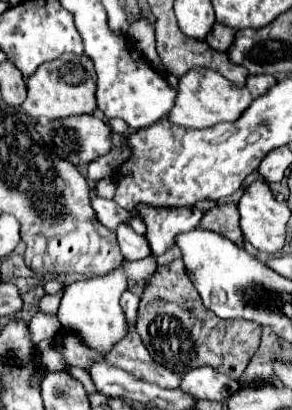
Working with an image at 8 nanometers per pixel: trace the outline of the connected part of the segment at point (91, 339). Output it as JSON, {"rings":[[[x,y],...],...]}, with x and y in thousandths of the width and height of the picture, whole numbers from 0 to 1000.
{"rings":[[[514,624],[493,634],[445,639],[432,649],[432,659],[390,659],[363,673],[322,673],[301,683],[247,688],[219,707],[219,722],[212,722],[212,737],[199,751],[205,785],[219,795],[247,795],[247,805],[274,820],[274,829],[288,829],[288,839],[301,839],[336,863],[363,868],[384,854],[384,839],[411,834],[411,824],[425,824],[425,815],[438,815],[438,785],[425,776],[425,756],[404,741],[411,717],[432,707],[432,683],[469,680],[503,695],[527,649],[534,649],[534,624]]]}

